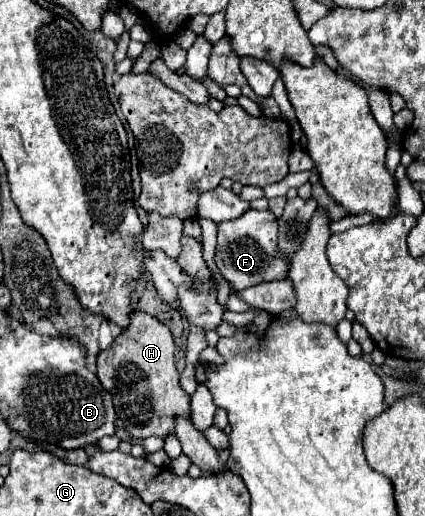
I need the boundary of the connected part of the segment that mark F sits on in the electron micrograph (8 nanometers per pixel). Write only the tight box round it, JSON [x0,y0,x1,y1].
[216,209,288,291]

